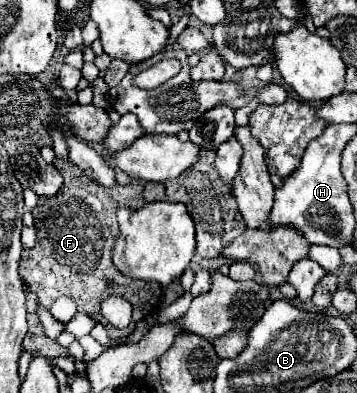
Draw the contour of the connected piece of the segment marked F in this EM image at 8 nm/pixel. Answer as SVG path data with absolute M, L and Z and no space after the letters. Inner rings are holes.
M55 159L53 163L61 175L63 175L63 187L59 193L55 193L53 197L39 197L37 207L33 209L33 217L35 217L35 229L37 229L37 243L33 249L23 249L23 257L21 257L21 265L19 265L19 275L23 277L23 281L29 285L29 289L37 295L39 303L43 307L51 307L51 303L59 297L59 295L67 295L75 301L79 311L85 313L93 313L93 315L101 315L101 299L107 299L109 295L119 295L125 297L131 305L137 305L137 319L145 319L147 315L155 313L161 301L161 287L159 283L149 283L149 281L137 281L131 277L121 275L111 259L111 251L115 245L115 239L119 237L119 225L117 225L117 207L119 205L129 205L129 207L143 207L143 187L145 181L141 179L131 179L131 183L127 187L117 185L113 189L101 187L97 183L93 183L83 169L79 169L75 163L71 163L69 159ZM107 281L113 281L111 287L107 287Z

